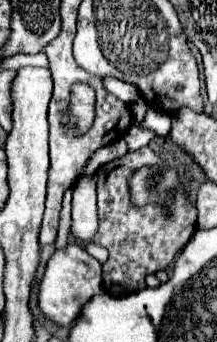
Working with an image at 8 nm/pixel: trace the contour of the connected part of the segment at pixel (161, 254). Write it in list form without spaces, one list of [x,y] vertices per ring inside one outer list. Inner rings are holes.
[[[143,146],[135,152],[127,152],[123,158],[101,166],[95,172],[97,180],[97,208],[99,208],[99,230],[95,234],[95,244],[101,244],[109,250],[109,260],[103,264],[103,288],[111,296],[123,296],[135,290],[147,288],[145,278],[155,274],[157,270],[165,270],[175,254],[189,242],[195,222],[197,208],[187,202],[183,188],[173,198],[173,206],[169,210],[161,210],[159,206],[143,206],[135,208],[129,202],[127,178],[139,166],[161,166],[161,158],[149,148]]]

